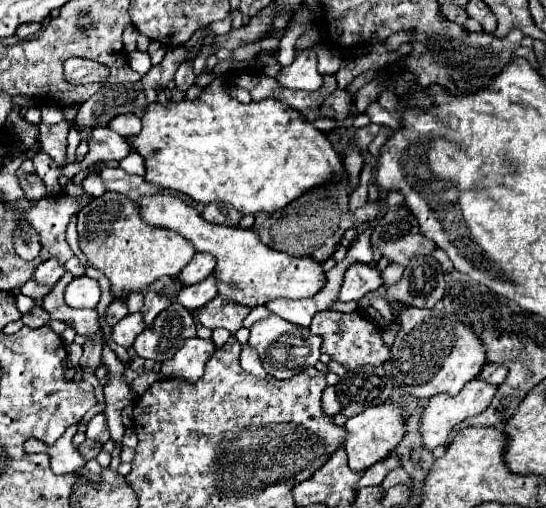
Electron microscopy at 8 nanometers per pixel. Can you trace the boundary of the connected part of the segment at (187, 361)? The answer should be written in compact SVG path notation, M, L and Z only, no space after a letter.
M193 337L193 339L185 341L185 345L175 353L173 359L163 361L159 375L163 379L183 377L183 379L195 383L203 375L205 363L209 361L209 357L213 353L215 353L215 343L211 339Z

